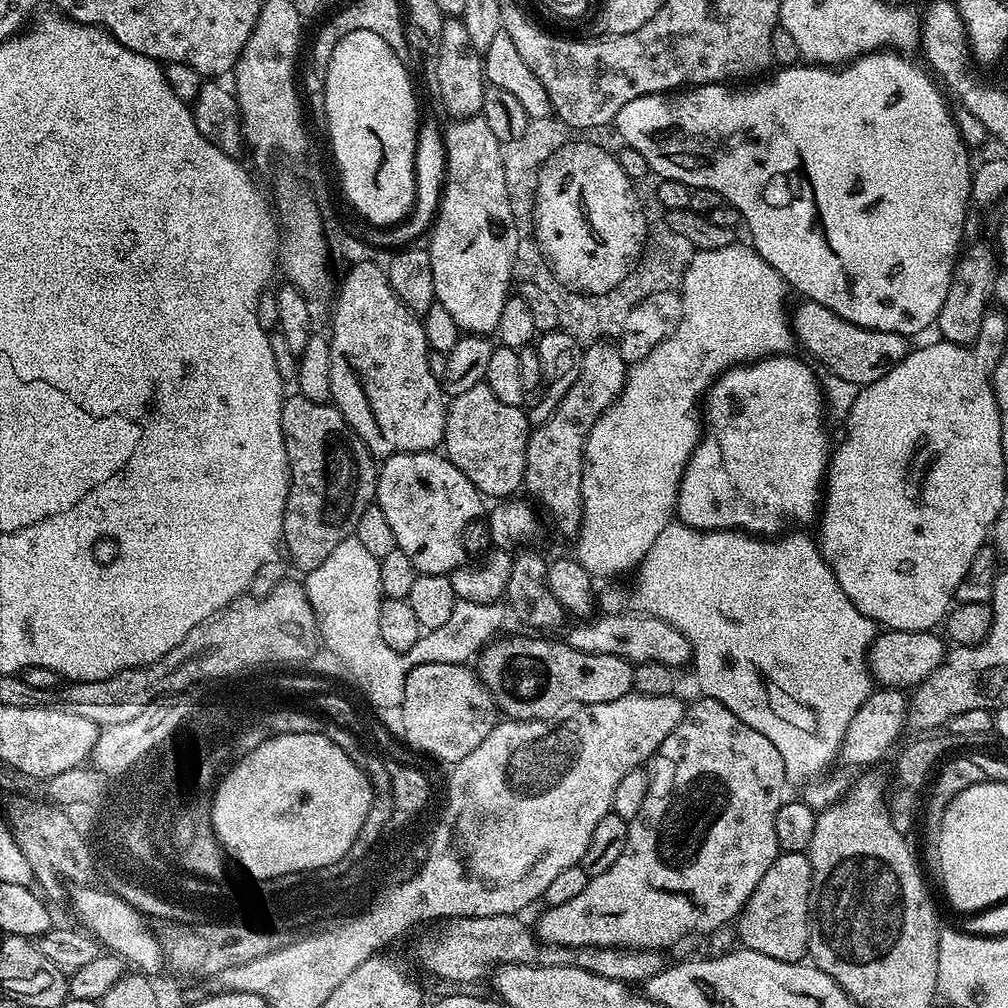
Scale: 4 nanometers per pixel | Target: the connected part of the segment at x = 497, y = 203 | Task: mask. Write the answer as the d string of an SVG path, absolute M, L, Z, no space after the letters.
M465 116L451 121L452 125L443 129L443 138L445 144L445 154L447 156L446 183L443 185L442 195L440 197L439 211L435 215L434 223L430 228L430 237L432 241L426 244L430 254L430 266L434 270L434 294L436 303L446 306L446 310L458 322L461 333L464 334L492 334L495 333L498 326L498 318L502 314L502 306L508 301L510 289L508 283L512 280L512 267L516 264L516 251L521 251L522 245L518 242L518 230L514 230L514 218L510 210L510 198L508 197L508 187L506 186L506 174L504 173L504 163L502 154L504 149L498 138L490 131L490 126L486 126L484 117Z

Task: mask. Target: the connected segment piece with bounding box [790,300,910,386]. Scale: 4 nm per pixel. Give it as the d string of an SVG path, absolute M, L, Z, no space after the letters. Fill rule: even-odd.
M804 300L796 308L796 313L791 313L790 325L794 333L794 340L813 356L811 359L817 365L828 368L831 375L842 378L846 382L863 386L870 382L878 382L902 358L908 355L910 344L905 337L893 332L879 332L873 328L863 328L854 322L846 322L834 310L822 306L813 300Z

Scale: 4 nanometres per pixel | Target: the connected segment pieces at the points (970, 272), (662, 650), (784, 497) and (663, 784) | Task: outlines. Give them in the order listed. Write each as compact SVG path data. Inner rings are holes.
M991 247L972 248L963 253L956 261L956 271L952 273L952 285L946 294L946 302L942 302L942 310L938 314L934 328L939 339L948 340L951 344L965 346L975 345L978 330L982 330L982 318L989 311L988 299L996 288L997 255Z
M635 610L606 612L587 622L576 622L569 630L566 642L574 650L590 654L610 654L633 665L642 662L662 662L674 670L680 670L683 664L688 666L692 663L692 647L686 634L682 634L662 618L647 616L644 612Z
M763 358L743 362L725 369L713 380L702 400L702 431L686 470L676 499L676 516L679 523L698 532L742 532L753 538L776 538L789 530L804 530L807 524L815 525L822 512L822 493L826 488L826 477L830 465L828 432L824 429L826 392L821 388L768 388L768 363Z
M700 698L697 704L689 703L684 709L684 721L671 734L664 739L662 746L658 746L656 755L650 761L650 779L648 781L648 793L646 802L642 802L642 810L632 820L628 821L628 837L626 838L626 850L618 857L618 862L606 870L606 874L598 874L589 879L586 890L576 895L571 902L562 902L562 906L553 908L545 907L540 916L540 928L538 936L550 946L561 948L634 948L637 950L653 950L652 948L668 948L671 944L679 942L683 936L691 932L712 932L723 924L728 924L737 919L744 910L744 904L754 894L754 886L762 882L762 874L770 870L777 856L780 855L778 837L774 835L774 817L778 810L789 799L788 793L790 781L786 774L786 766L782 762L782 754L770 738L758 734L746 722L742 722L733 712L726 710L722 702Z

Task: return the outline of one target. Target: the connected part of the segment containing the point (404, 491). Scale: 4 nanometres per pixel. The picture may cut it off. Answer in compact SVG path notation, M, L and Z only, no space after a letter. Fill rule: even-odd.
M435 451L399 452L387 457L378 468L375 503L379 504L382 514L386 514L386 519L394 529L396 547L402 549L410 562L414 562L417 573L439 576L449 575L465 563L464 531L471 520L478 519L480 515L481 519L486 512L485 497L473 486L470 478L466 478L462 470L451 464L447 456Z

